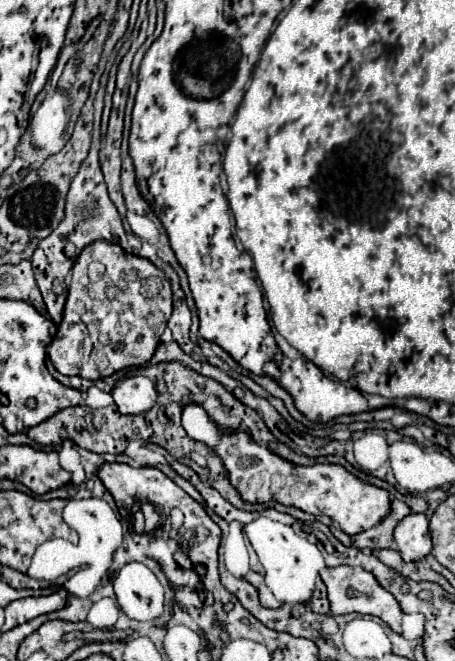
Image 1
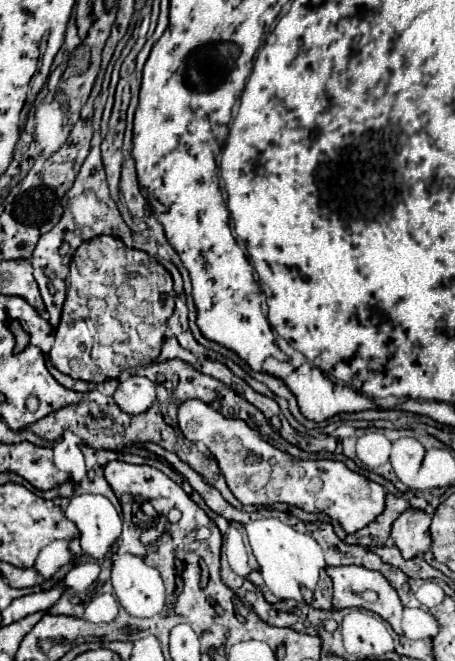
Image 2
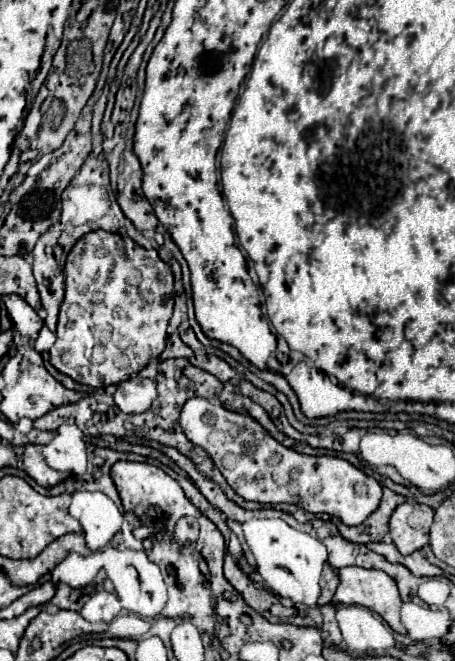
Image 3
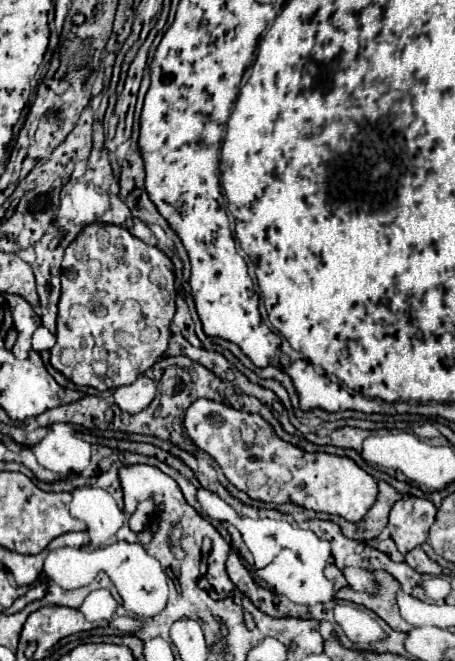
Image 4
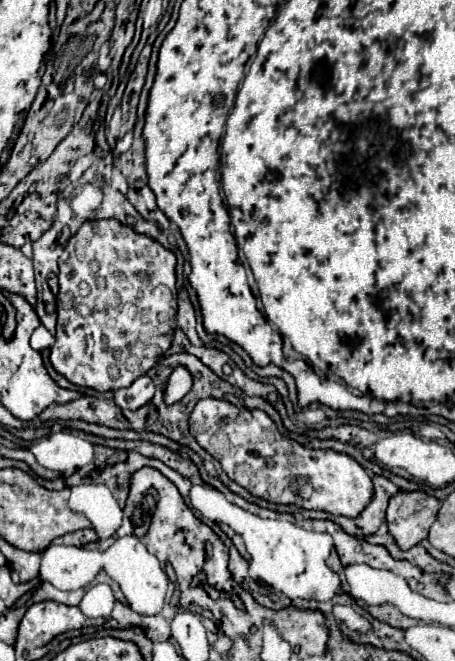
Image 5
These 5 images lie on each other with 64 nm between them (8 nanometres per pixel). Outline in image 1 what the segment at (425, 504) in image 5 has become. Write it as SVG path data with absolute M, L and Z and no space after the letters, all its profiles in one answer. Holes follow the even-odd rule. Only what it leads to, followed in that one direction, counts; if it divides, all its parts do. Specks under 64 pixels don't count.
M424 514L406 516L394 530L394 542L404 562L424 560L432 552L428 518Z

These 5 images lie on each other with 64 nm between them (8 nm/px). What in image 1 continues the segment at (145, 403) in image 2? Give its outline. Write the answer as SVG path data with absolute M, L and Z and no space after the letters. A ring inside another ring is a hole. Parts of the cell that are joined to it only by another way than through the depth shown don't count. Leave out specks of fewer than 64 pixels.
M144 376L124 378L116 386L116 394L112 390L112 396L116 396L116 406L122 414L142 414L148 412L156 404L156 390L154 384Z

